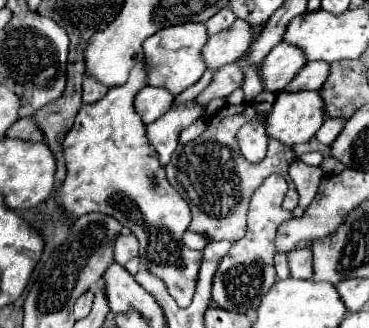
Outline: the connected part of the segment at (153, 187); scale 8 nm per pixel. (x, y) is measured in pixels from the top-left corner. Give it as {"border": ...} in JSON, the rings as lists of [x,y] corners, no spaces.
{"border":[[[145,60],[133,66],[125,84],[109,88],[95,104],[81,106],[73,128],[63,140],[67,178],[55,194],[55,202],[69,218],[79,218],[87,212],[115,216],[137,236],[141,244],[141,266],[161,278],[175,302],[185,308],[195,294],[203,254],[183,244],[183,234],[191,222],[191,210],[173,186],[169,186],[165,168],[159,164],[153,146],[149,146],[145,124],[133,106],[133,96],[137,96],[143,86],[147,86]]]}

